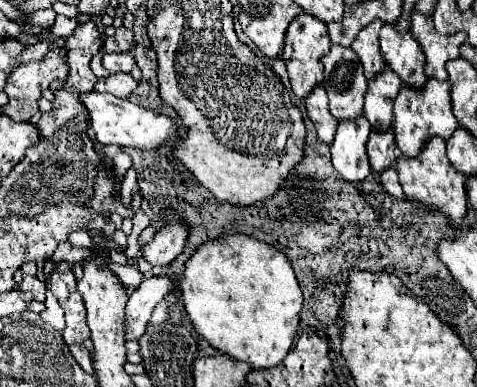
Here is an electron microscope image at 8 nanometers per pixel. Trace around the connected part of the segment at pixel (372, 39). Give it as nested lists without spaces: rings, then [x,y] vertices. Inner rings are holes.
[[[381,21],[369,23],[369,27],[363,27],[357,35],[357,39],[351,43],[351,49],[359,55],[363,67],[365,67],[365,77],[371,81],[379,71],[385,69],[385,59],[381,59],[381,51],[377,47],[379,43],[379,29]]]

